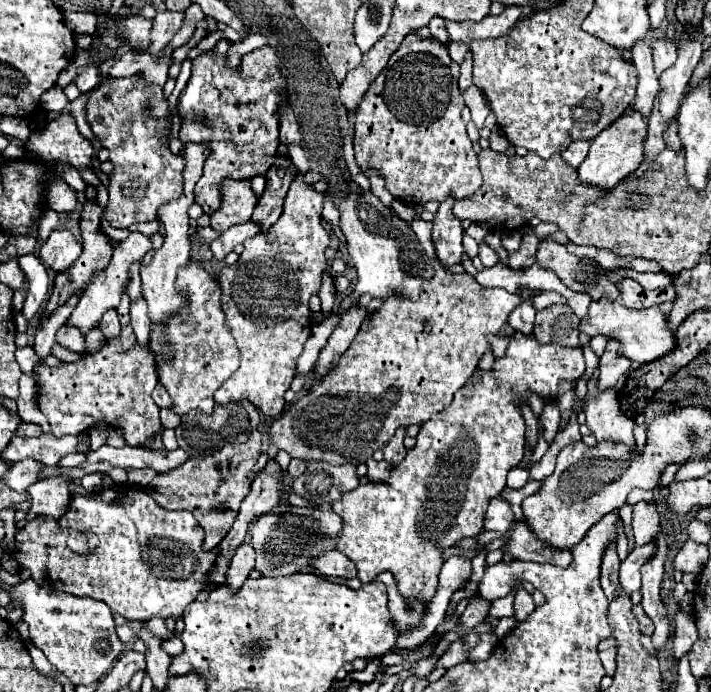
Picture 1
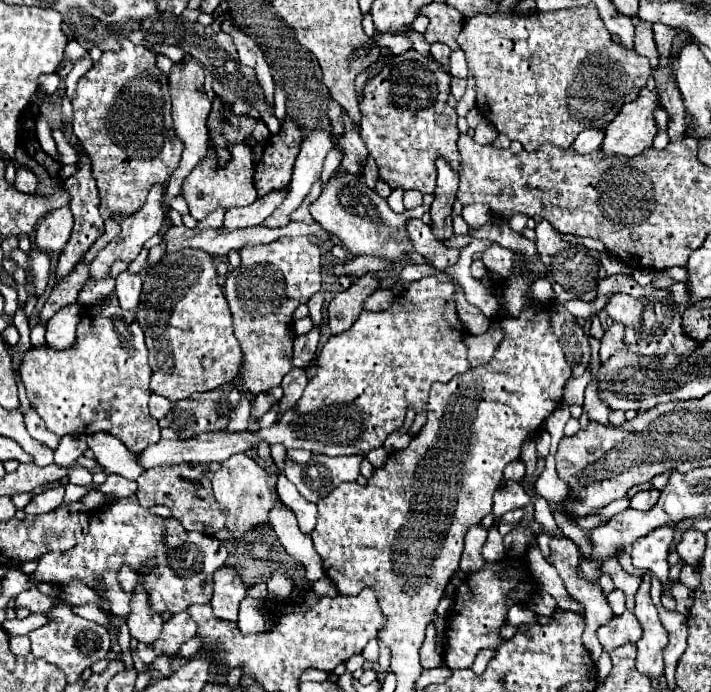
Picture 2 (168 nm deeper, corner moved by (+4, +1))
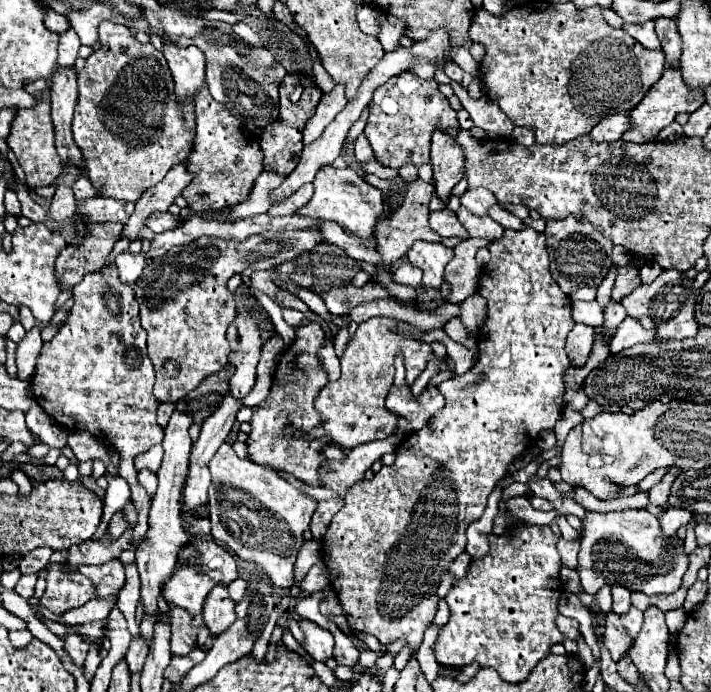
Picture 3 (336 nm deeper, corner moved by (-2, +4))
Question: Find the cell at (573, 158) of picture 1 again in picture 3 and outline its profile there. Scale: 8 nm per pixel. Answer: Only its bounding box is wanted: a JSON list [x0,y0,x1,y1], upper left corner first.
[590,113,630,143]

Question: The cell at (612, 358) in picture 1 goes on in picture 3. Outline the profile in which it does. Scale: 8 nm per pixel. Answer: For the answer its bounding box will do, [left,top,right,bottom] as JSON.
[604,301,626,333]

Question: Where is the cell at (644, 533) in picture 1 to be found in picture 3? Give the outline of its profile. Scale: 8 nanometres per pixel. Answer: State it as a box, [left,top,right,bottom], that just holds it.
[648,467,680,507]

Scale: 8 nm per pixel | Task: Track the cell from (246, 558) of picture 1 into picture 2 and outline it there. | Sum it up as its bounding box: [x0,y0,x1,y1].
[210,566,246,622]

